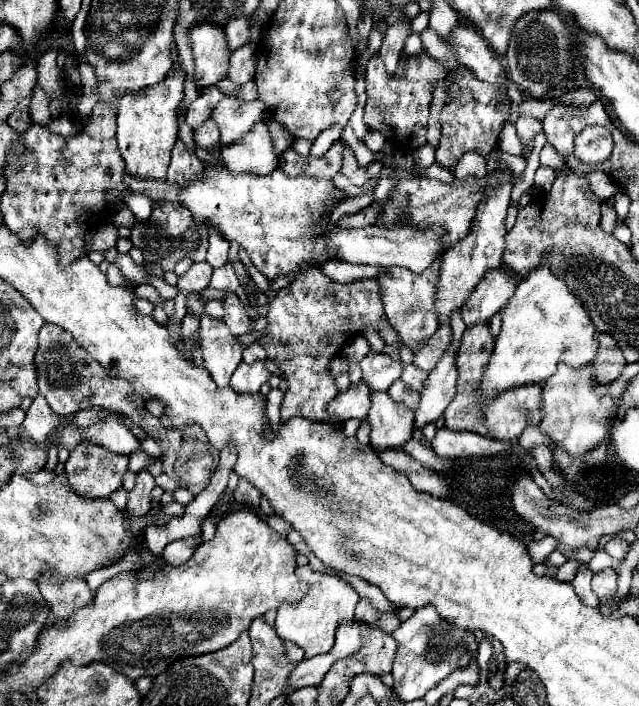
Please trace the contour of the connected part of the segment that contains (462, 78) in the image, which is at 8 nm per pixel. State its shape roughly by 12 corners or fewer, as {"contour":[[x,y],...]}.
{"contour":[[465,67],[449,73],[459,97],[439,117],[437,165],[497,147],[511,103],[503,87]]}

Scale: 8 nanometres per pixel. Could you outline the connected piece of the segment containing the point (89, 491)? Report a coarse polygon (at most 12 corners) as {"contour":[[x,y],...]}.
{"contour":[[79,443],[65,473],[75,493],[109,497],[127,455]]}

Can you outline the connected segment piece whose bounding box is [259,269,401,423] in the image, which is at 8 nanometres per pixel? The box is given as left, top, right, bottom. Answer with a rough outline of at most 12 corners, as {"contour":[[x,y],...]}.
{"contour":[[309,269],[269,301],[259,343],[283,419],[337,423],[329,361],[373,329],[401,347],[375,279]]}

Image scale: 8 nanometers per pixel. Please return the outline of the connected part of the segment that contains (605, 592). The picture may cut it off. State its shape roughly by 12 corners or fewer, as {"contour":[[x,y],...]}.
{"contour":[[611,567],[593,575],[593,591],[611,605],[617,591],[617,573]]}

